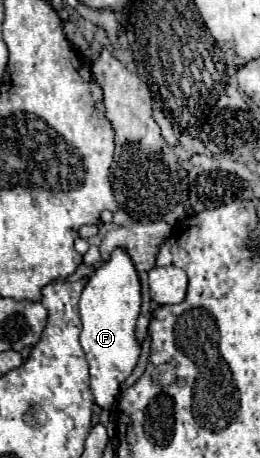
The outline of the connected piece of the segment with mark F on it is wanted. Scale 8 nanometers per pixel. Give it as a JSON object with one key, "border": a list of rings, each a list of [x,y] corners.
{"border":[[[116,249],[112,257],[88,279],[80,297],[82,333],[80,343],[90,365],[90,389],[102,409],[114,409],[120,385],[138,365],[142,347],[136,339],[136,321],[140,315],[140,281],[138,273],[124,253]]]}

